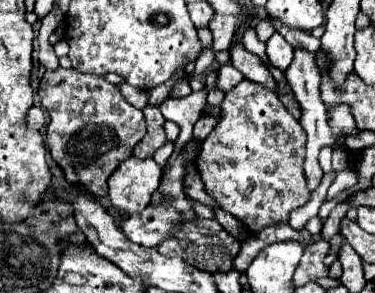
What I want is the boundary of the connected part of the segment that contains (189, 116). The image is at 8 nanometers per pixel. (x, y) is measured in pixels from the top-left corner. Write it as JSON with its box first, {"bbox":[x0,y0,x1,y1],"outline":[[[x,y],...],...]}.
{"bbox":[159,89,207,151],"outline":[[[201,89],[197,93],[191,93],[187,97],[177,99],[165,99],[159,109],[165,119],[175,121],[181,127],[181,133],[175,141],[175,149],[179,151],[191,137],[193,137],[193,125],[203,115],[203,105],[207,99],[207,89]]]}

